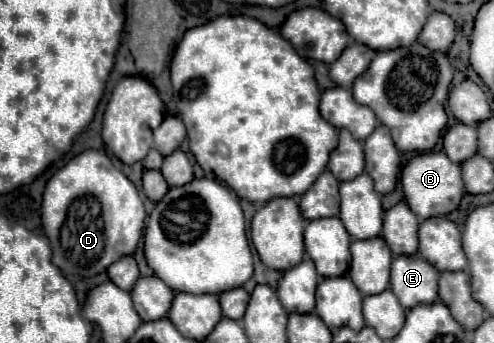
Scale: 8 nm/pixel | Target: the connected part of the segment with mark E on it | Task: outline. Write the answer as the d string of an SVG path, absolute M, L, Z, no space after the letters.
M420 254L398 256L392 262L390 290L396 294L400 304L410 310L418 302L434 302L438 296L440 272L430 266Z

